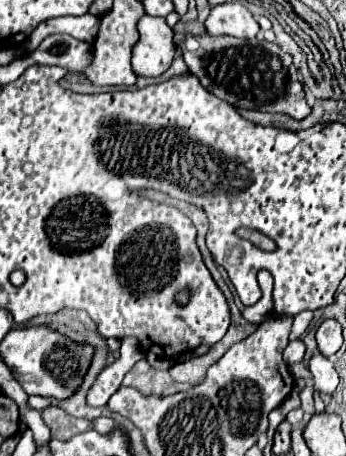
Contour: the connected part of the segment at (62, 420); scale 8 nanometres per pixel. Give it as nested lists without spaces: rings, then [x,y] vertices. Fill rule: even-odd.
[[[56,405],[42,409],[42,419],[50,427],[52,437],[56,437],[56,439],[72,439],[74,435],[92,429],[90,421],[66,415],[66,411],[62,407],[56,407]]]

